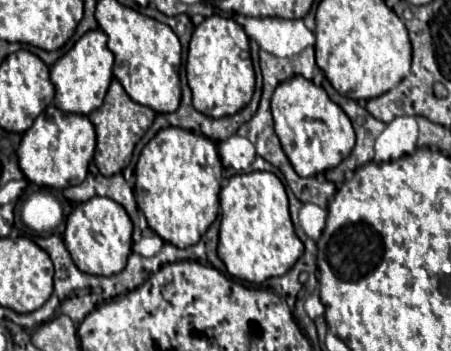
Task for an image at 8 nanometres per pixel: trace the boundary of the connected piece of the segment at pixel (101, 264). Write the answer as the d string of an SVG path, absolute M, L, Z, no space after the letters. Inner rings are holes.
M96 197L78 205L68 215L64 243L80 271L92 275L114 275L126 267L126 259L132 251L132 221L120 203Z

